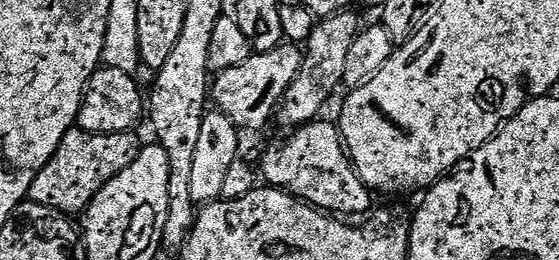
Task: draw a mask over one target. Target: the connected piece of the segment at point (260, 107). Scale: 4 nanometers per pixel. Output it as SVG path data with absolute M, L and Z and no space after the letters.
M283 43L278 49L266 53L254 53L239 63L239 67L216 74L211 85L212 104L217 104L214 106L233 121L238 130L261 129L269 120L274 120L275 110L284 102L301 63L298 46L293 43Z

